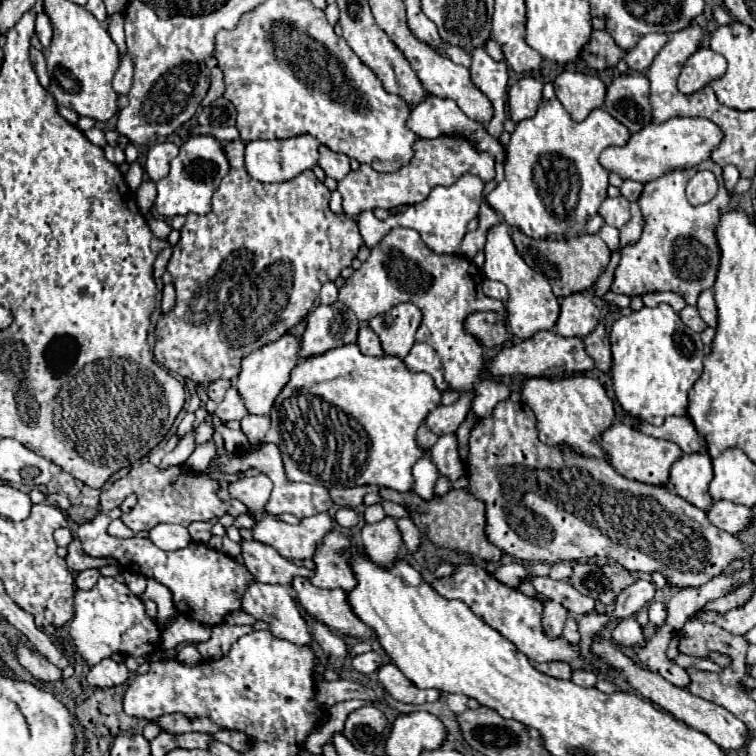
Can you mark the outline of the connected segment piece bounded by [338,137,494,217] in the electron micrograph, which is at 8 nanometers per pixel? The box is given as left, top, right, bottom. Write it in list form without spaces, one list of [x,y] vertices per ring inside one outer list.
[[[438,137],[438,139],[416,139],[414,159],[402,167],[398,173],[376,173],[372,167],[362,165],[358,171],[350,171],[340,183],[338,191],[342,195],[344,213],[350,217],[362,211],[372,211],[374,207],[394,209],[400,205],[416,205],[424,201],[430,191],[438,185],[452,185],[458,177],[472,173],[482,181],[494,179],[494,159],[488,153],[476,151],[472,143],[460,137]]]

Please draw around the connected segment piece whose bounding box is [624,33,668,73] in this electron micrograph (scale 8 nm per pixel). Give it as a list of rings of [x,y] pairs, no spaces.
[[[650,33],[650,35],[644,35],[638,45],[626,53],[624,61],[628,63],[628,67],[632,71],[638,71],[638,73],[646,73],[648,67],[652,65],[652,61],[656,59],[656,55],[660,53],[660,49],[666,45],[668,41],[668,35],[664,33]]]

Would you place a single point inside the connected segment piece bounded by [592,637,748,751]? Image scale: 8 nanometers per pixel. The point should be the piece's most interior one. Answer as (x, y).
(719, 724)

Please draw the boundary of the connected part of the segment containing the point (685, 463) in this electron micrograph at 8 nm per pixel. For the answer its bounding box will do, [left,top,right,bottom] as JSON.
[670,455,714,511]

